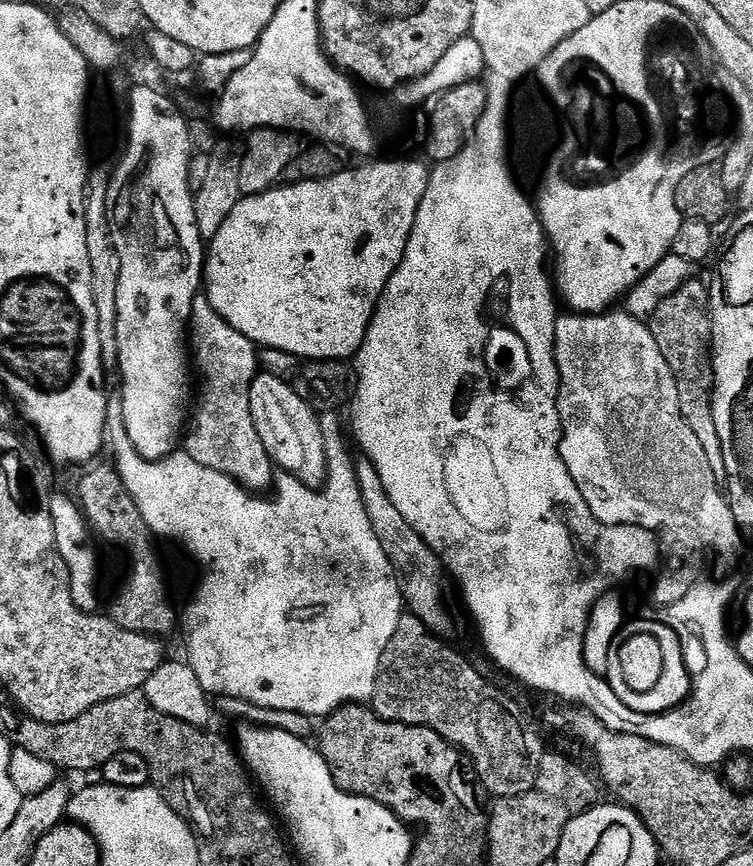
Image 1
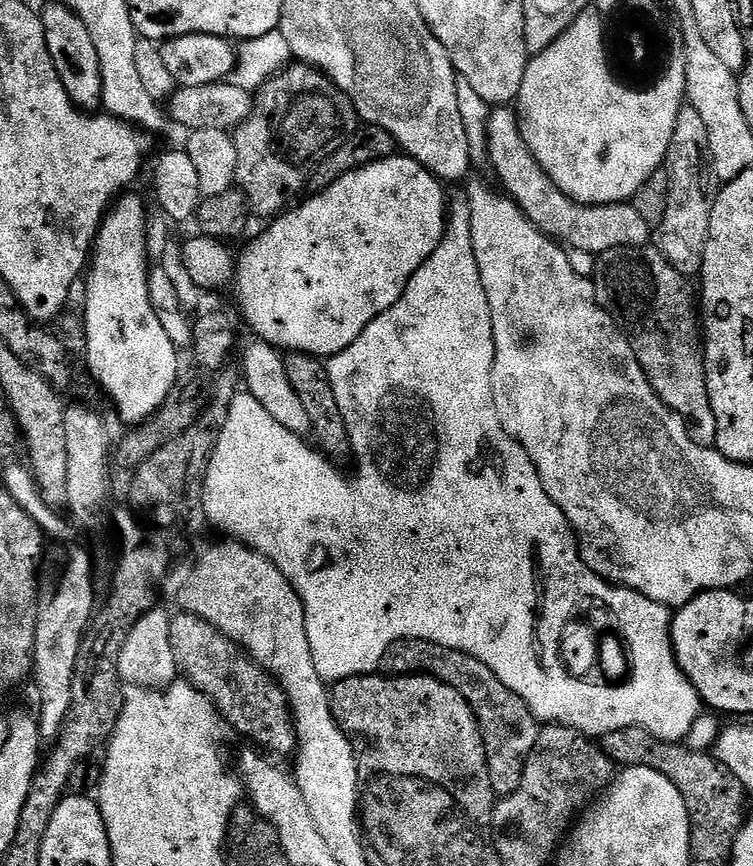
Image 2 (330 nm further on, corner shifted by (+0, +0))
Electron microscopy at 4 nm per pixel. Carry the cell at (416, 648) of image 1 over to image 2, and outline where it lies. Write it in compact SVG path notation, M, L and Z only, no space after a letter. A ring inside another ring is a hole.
M400 640L392 644L390 650L386 650L382 668L385 673L394 676L423 674L454 686L454 690L458 690L458 694L462 694L462 698L470 702L476 721L484 732L484 742L488 745L489 753L493 757L500 756L500 768L490 767L492 791L497 797L503 798L518 790L528 756L535 750L540 737L541 725L526 702L522 702L522 698L518 698L514 690L507 688L494 674L494 670L490 670L490 666L478 662L478 658L462 650L438 646L425 640Z

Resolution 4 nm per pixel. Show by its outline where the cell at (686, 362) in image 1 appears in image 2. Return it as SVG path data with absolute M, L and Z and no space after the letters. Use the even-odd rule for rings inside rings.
M645 246L599 253L594 283L596 301L618 321L658 398L684 419L698 446L715 448L718 422L706 390L702 316L689 277L674 270L655 247Z

